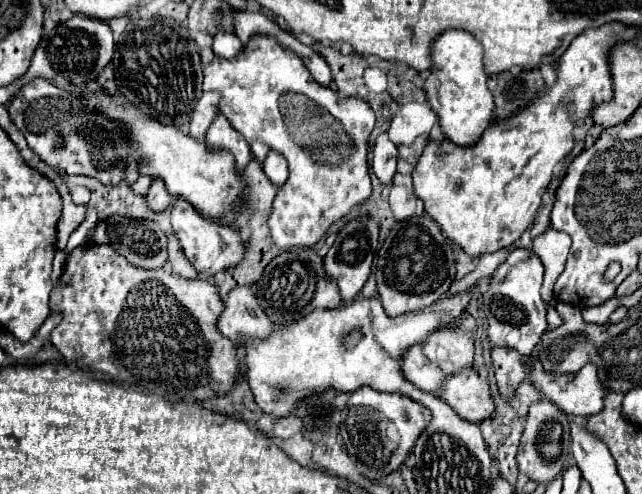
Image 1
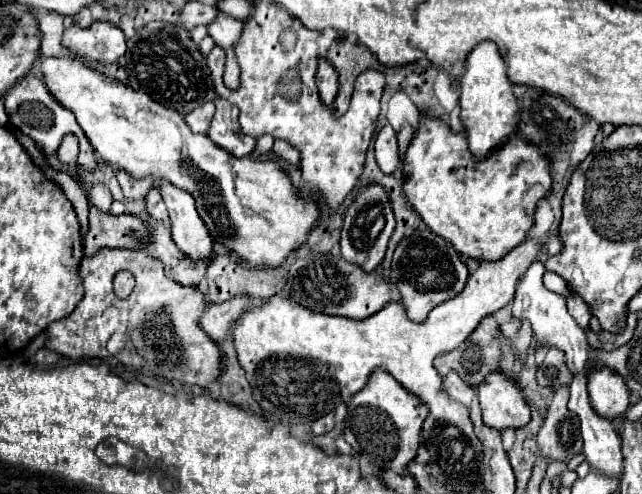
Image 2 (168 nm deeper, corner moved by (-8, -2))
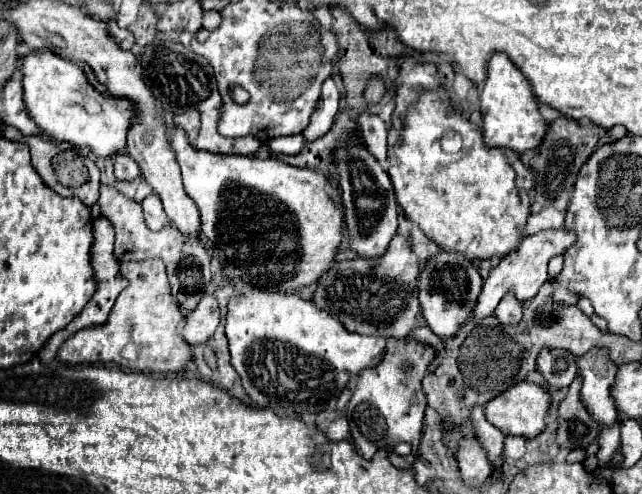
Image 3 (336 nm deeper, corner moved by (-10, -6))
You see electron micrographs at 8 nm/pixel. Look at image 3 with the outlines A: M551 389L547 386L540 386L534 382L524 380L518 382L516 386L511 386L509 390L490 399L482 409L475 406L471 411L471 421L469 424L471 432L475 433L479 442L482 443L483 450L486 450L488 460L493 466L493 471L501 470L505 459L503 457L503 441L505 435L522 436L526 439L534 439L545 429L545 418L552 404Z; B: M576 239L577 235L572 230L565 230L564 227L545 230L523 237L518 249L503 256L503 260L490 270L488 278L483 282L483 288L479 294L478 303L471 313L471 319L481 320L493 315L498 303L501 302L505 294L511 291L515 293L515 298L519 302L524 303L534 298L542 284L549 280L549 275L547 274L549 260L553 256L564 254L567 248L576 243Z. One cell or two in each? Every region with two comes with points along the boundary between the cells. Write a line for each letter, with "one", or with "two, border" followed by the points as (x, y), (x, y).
A: two, border (484, 409), (485, 417), (505, 434)
B: one

